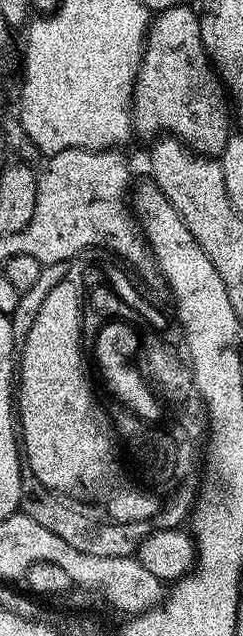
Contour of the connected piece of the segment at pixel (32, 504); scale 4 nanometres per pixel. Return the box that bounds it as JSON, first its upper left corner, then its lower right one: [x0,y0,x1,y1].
[21,471,153,557]

